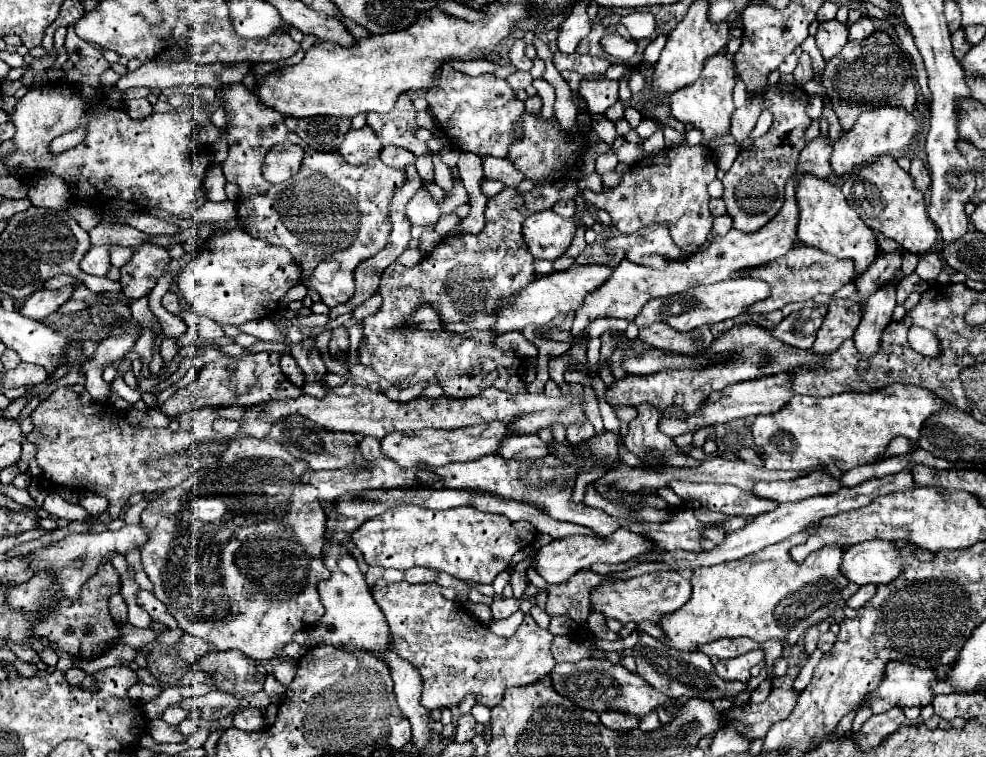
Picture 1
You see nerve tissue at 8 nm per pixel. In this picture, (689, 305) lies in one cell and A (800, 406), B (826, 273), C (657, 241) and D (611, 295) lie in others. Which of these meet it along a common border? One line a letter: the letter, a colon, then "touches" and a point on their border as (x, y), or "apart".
A: apart
B: touches (770, 290)
C: apart
D: touches (678, 293)

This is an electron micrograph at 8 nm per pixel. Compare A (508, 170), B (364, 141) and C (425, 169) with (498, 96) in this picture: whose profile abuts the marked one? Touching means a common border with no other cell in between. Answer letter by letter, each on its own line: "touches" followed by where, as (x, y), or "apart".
A: touches (493, 155)
B: apart
C: apart

